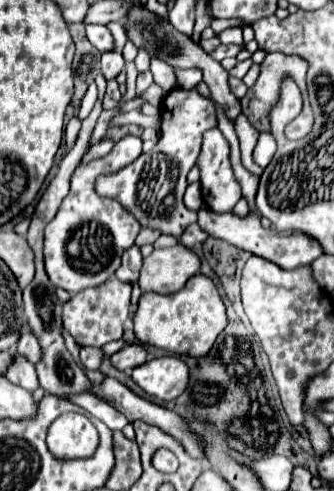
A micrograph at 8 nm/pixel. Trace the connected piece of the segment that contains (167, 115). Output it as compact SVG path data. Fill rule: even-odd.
M173 88L165 96L161 108L161 134L155 148L141 154L119 172L99 176L95 190L99 196L113 196L119 200L141 222L141 226L159 228L163 234L179 238L189 224L197 222L197 212L183 204L183 192L187 188L187 174L199 156L203 132L217 126L217 110L215 104L199 94L197 88Z

